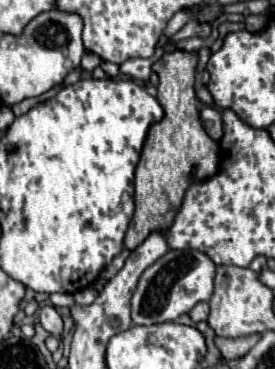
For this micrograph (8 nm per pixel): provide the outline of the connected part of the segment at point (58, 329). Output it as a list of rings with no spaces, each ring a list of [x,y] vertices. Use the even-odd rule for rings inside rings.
[[[53,305],[41,307],[41,311],[39,311],[39,323],[43,325],[43,329],[45,329],[49,335],[61,339],[61,333],[63,333],[63,319],[61,319],[61,315],[55,311]]]

